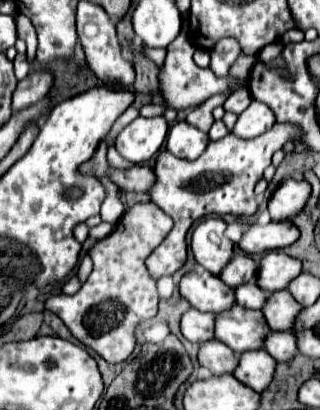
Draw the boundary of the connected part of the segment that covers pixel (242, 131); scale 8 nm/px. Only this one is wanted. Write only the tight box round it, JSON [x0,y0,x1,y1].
[233,100,275,138]

